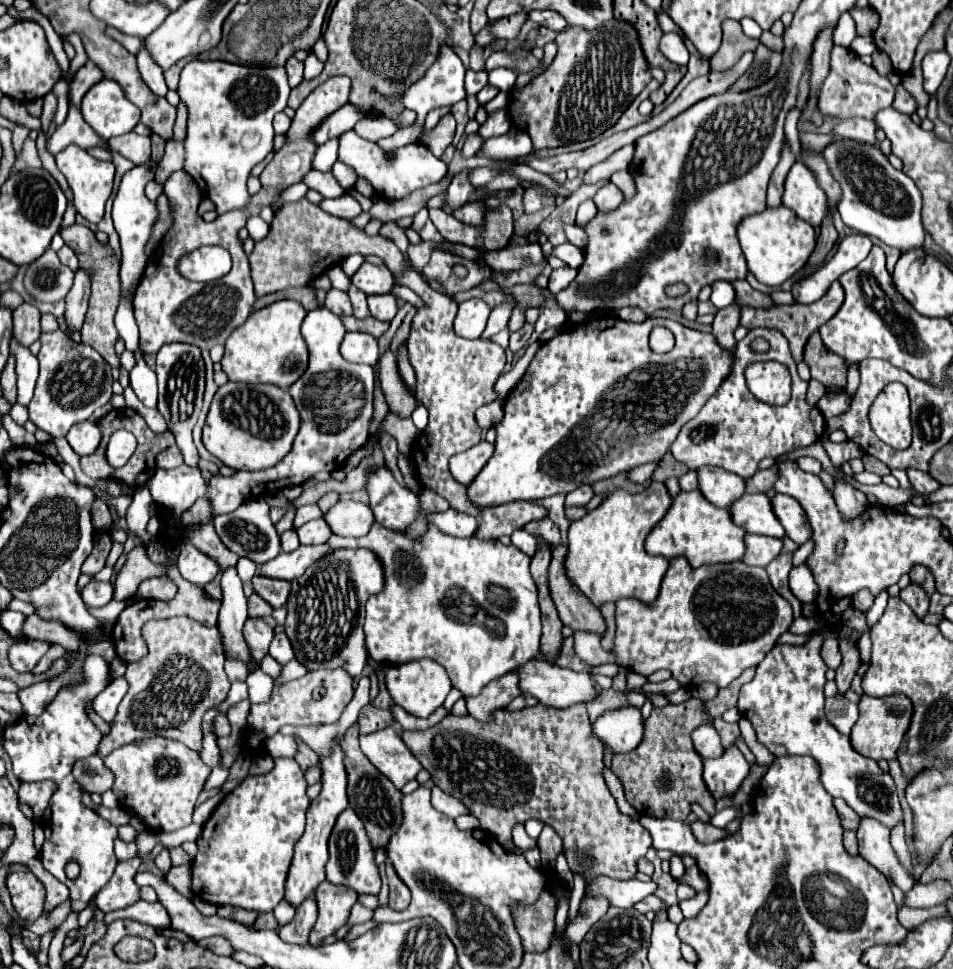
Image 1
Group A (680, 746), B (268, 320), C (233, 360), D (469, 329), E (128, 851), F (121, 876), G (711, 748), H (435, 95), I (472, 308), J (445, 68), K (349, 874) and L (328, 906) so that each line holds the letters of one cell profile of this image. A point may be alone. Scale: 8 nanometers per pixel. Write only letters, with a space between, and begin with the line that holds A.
A
B C
D I
E
F
G
H J
K
L

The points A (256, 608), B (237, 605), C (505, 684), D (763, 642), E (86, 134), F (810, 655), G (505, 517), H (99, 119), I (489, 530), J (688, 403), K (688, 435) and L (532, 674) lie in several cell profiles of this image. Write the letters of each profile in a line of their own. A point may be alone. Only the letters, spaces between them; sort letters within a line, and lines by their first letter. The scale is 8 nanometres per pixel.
A
B
C
D
E
F
G I
H
J
K
L

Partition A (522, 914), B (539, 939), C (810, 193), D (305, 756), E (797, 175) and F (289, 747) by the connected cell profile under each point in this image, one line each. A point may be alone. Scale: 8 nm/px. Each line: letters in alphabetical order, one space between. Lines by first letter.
A B
C E
D
F

